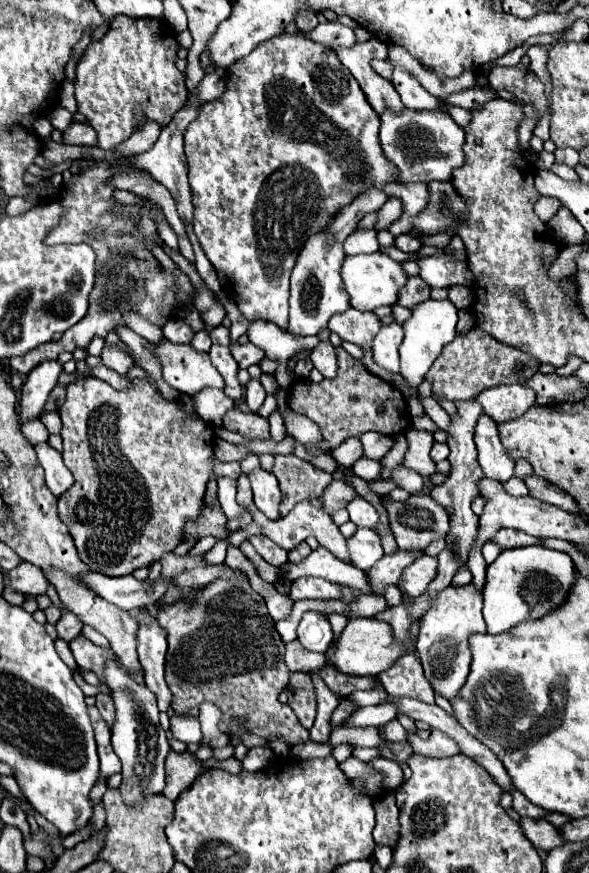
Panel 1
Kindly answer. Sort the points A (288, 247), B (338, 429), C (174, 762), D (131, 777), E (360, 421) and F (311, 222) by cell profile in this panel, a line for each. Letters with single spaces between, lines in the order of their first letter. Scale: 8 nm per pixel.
A F
B E
C
D

